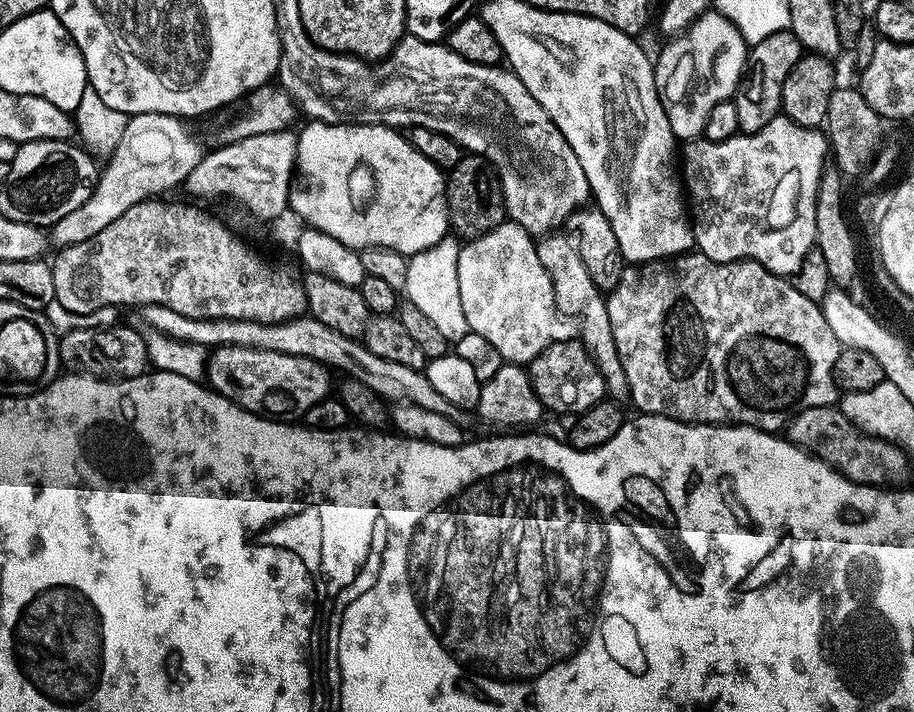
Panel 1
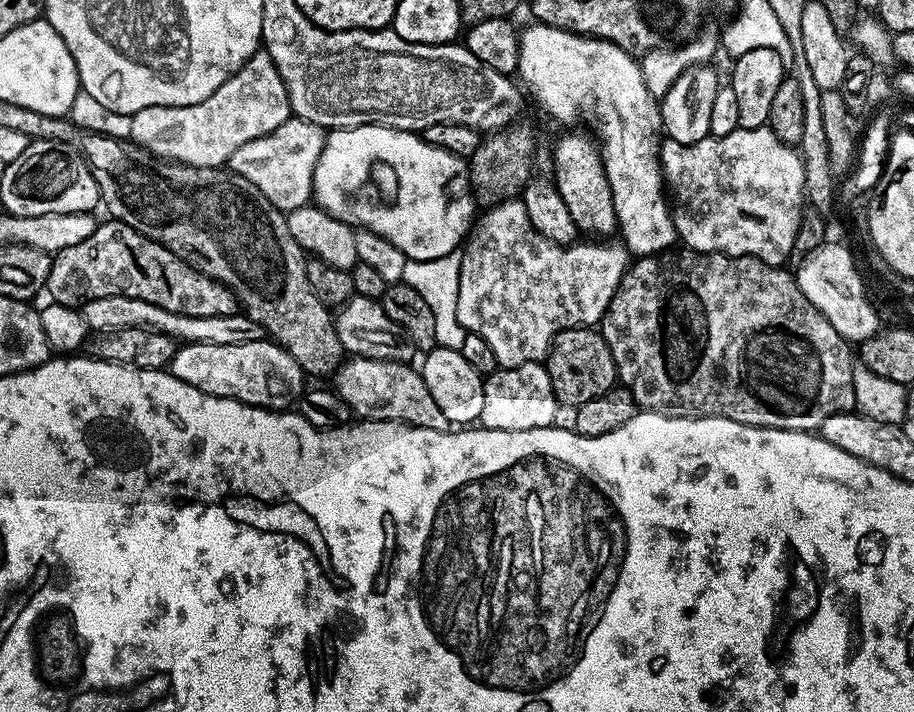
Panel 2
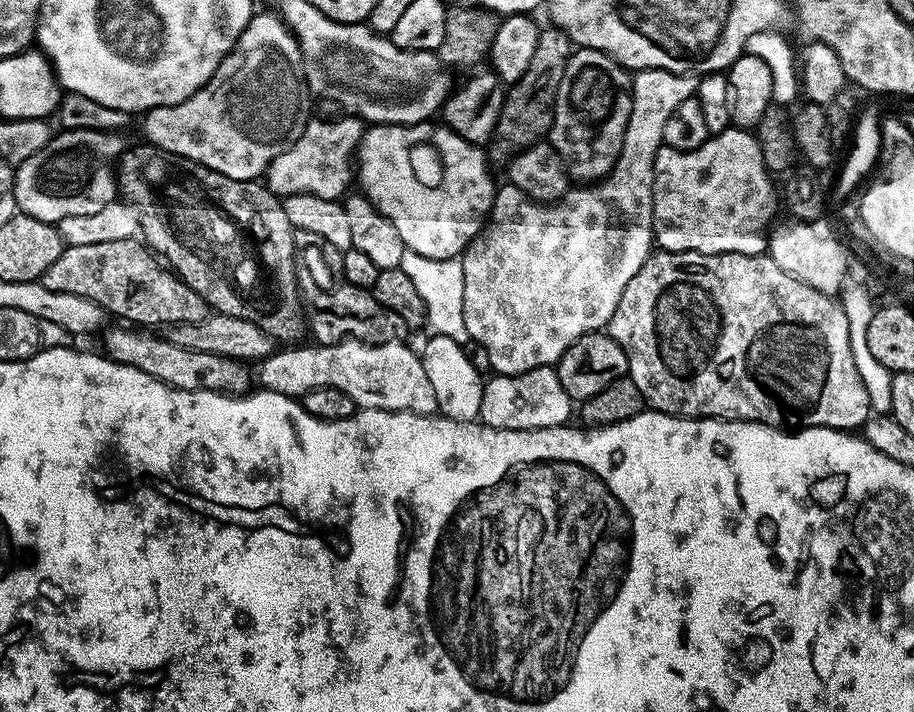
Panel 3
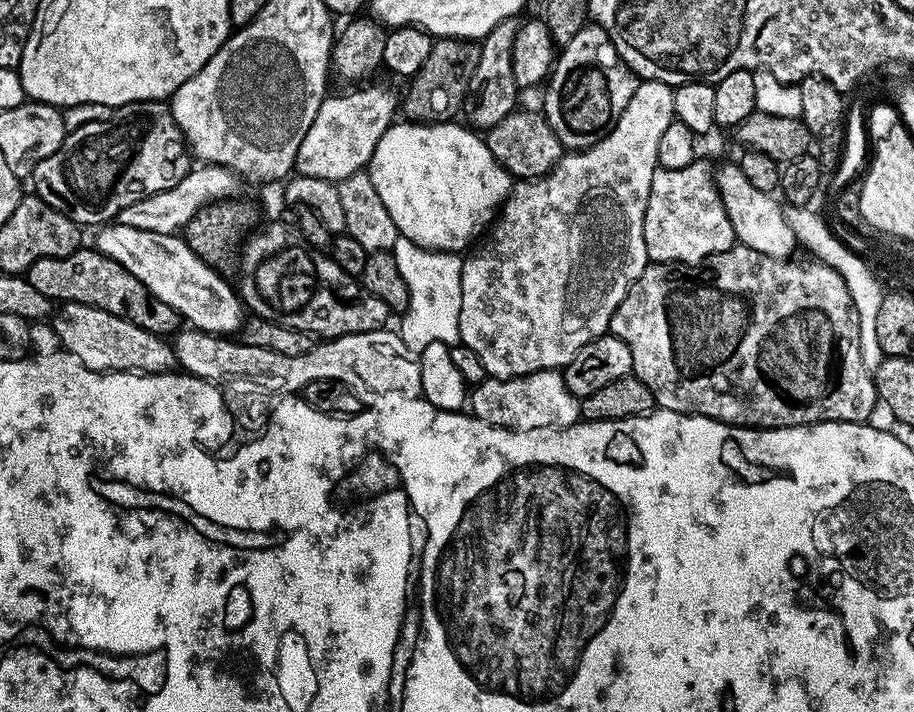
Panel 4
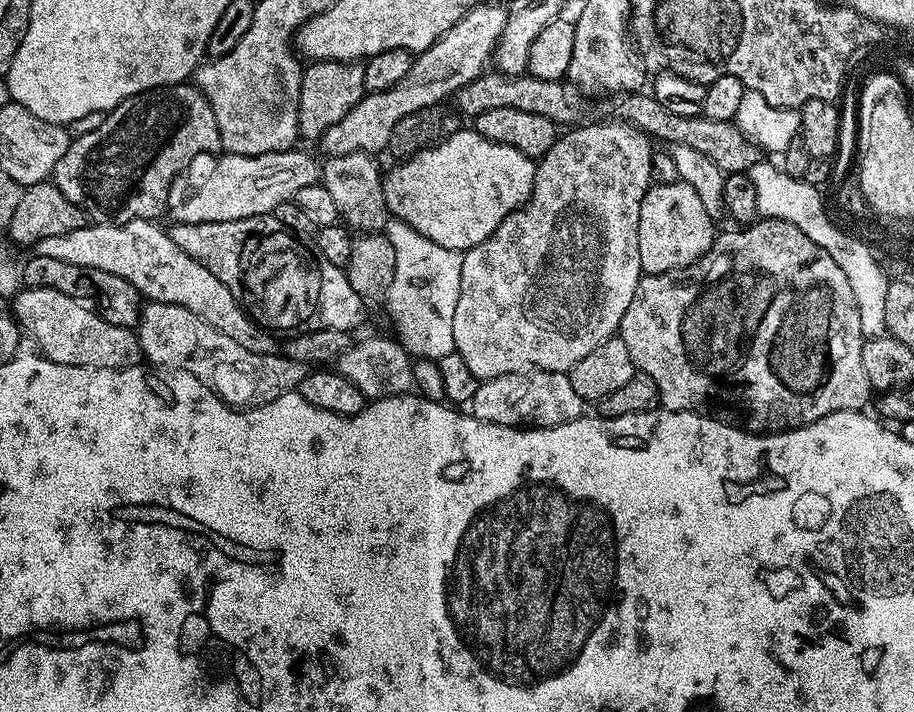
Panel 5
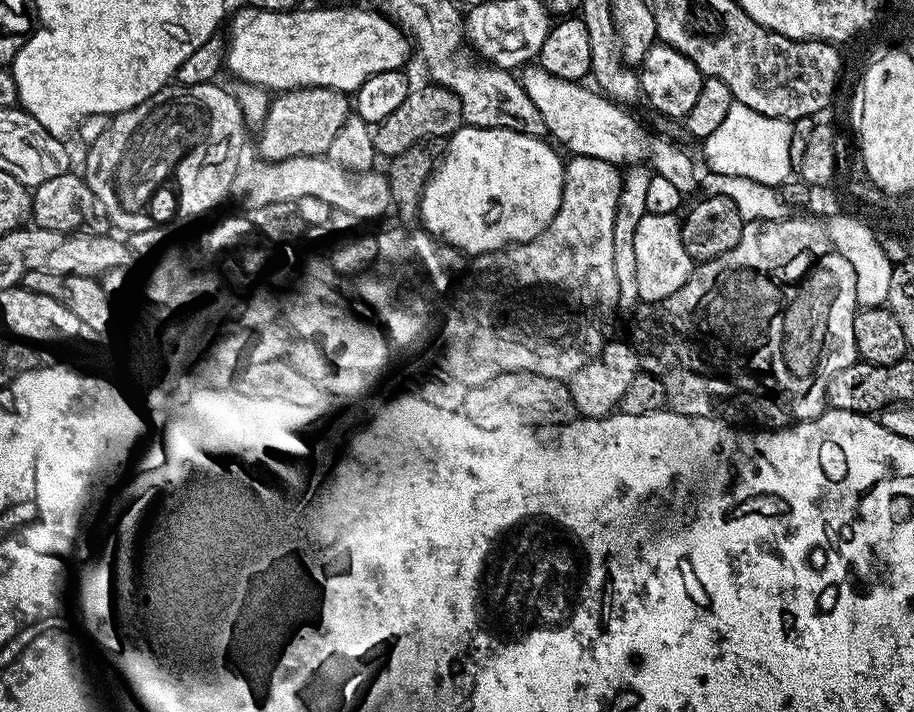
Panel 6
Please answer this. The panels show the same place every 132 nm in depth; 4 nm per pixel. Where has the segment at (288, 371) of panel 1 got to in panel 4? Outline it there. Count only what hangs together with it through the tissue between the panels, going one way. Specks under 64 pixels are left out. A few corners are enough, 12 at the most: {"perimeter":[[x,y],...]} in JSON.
{"perimeter":[[61,303],[59,347],[95,372],[177,367],[176,349],[92,304]]}

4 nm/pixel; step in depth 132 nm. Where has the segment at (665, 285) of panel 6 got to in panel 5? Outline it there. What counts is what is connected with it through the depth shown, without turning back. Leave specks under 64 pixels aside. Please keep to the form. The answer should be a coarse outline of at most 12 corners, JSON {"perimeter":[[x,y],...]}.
{"perimeter":[[653,183],[640,203],[641,273],[699,260],[714,217],[688,184]]}

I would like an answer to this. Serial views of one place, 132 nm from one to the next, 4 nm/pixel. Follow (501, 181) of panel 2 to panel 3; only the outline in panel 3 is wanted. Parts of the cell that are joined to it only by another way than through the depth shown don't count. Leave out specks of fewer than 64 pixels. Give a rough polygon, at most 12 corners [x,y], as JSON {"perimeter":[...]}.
{"perimeter":[[541,27],[490,141],[507,162],[547,137],[573,42]]}

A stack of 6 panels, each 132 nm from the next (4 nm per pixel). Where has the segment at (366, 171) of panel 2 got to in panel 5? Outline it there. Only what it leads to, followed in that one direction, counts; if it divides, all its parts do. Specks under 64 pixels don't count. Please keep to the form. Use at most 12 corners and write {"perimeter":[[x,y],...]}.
{"perimeter":[[461,130],[384,176],[388,210],[463,253],[537,161]]}

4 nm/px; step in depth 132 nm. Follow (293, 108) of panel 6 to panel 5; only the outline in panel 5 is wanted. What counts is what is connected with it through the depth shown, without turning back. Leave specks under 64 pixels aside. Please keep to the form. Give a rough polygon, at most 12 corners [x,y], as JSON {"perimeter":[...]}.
{"perimeter":[[364,64],[304,68],[298,126],[319,141],[365,95]]}

